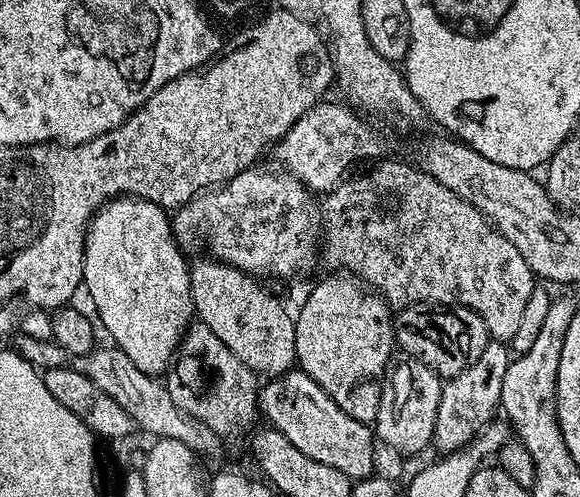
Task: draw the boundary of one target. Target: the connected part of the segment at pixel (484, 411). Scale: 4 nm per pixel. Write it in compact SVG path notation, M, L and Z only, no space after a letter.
M492 339L486 344L484 351L480 351L480 359L476 359L476 363L443 384L432 442L433 448L439 449L439 454L456 453L459 449L467 448L478 436L482 426L490 424L502 404L504 371L508 371L511 360L511 350L503 342Z

